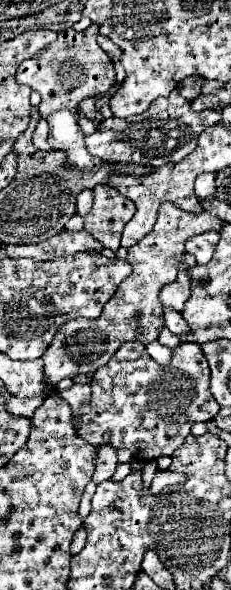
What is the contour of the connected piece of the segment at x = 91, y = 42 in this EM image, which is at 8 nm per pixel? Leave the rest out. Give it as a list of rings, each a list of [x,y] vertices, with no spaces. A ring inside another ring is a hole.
[[[91,24],[83,32],[75,32],[73,28],[69,28],[61,32],[57,40],[49,48],[45,48],[45,52],[39,52],[39,56],[35,56],[33,60],[21,62],[17,68],[17,82],[29,84],[43,98],[39,114],[49,124],[51,148],[67,152],[67,160],[83,172],[97,172],[103,162],[91,156],[85,148],[85,134],[77,126],[77,108],[85,98],[103,96],[115,86],[113,62],[107,52],[99,48],[97,34],[99,30],[95,24]]]

